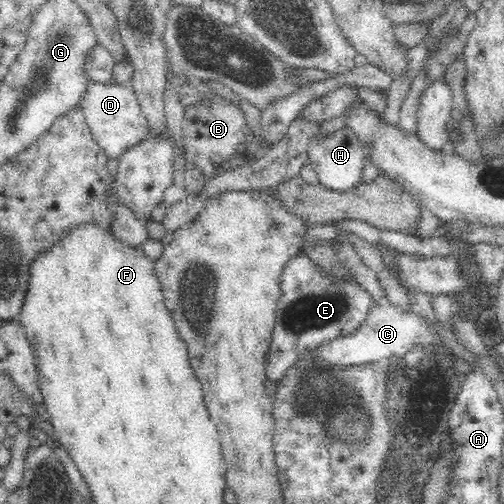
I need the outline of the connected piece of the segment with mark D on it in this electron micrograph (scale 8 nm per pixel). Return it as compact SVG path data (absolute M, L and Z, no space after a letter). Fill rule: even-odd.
M92 82L82 95L79 106L91 128L94 140L110 159L118 160L122 152L126 152L130 147L144 140L149 133L148 121L141 111L140 103L131 85Z

